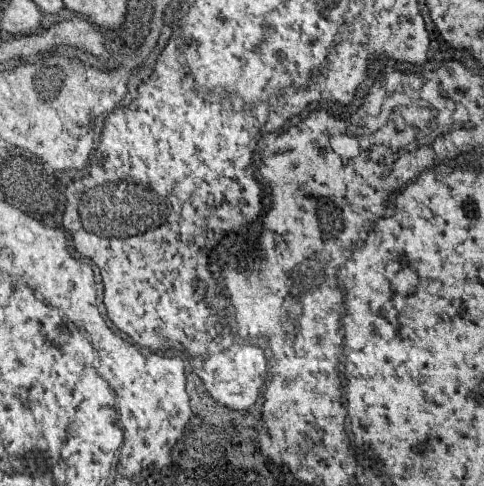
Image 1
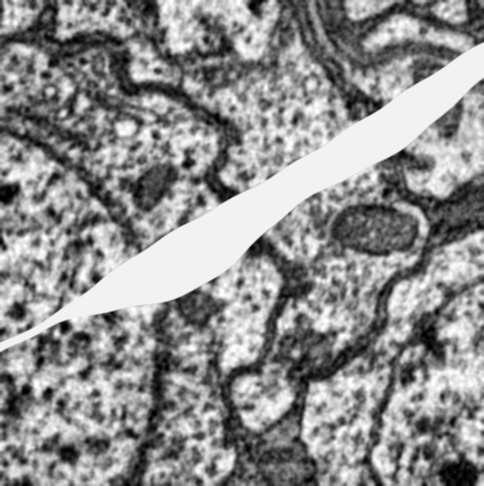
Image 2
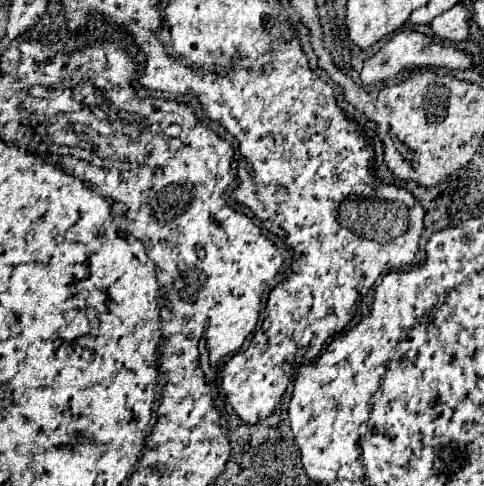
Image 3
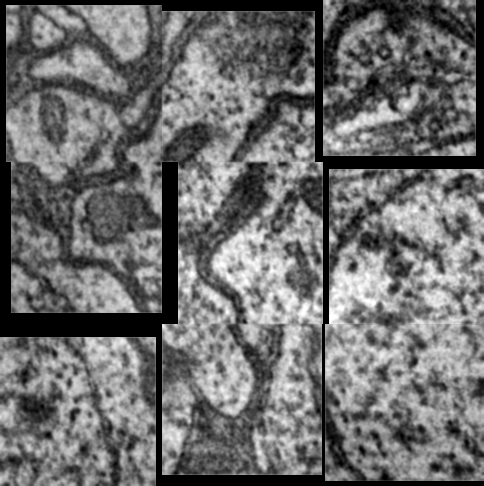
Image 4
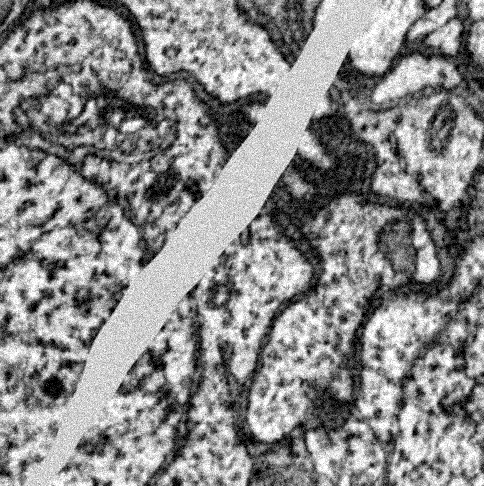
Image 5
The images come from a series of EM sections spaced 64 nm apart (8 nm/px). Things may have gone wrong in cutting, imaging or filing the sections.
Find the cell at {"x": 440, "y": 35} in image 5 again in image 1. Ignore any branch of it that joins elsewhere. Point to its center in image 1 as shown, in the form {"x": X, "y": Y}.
{"x": 21, "y": 16}

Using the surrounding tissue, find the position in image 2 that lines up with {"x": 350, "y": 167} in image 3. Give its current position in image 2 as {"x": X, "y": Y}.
{"x": 360, "y": 185}

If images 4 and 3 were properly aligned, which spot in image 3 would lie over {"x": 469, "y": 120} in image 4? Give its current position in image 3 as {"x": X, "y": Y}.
{"x": 5, "y": 127}

